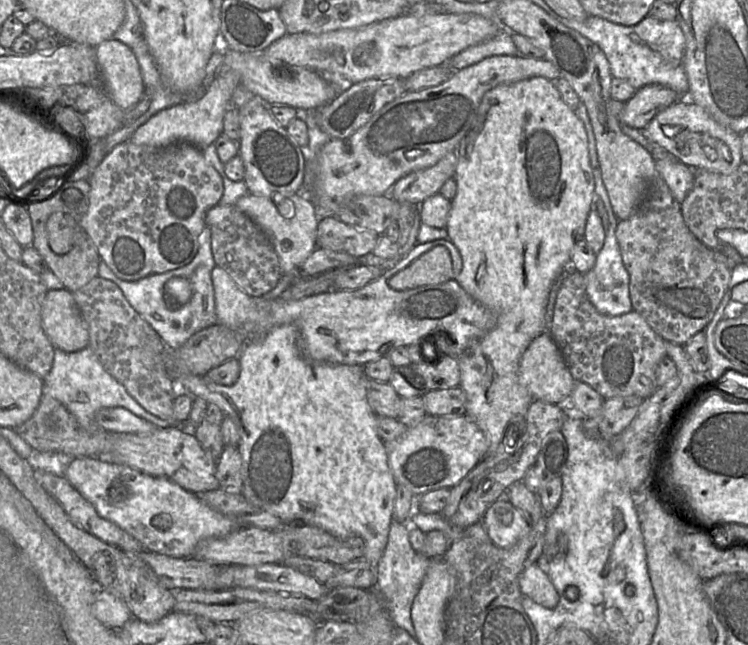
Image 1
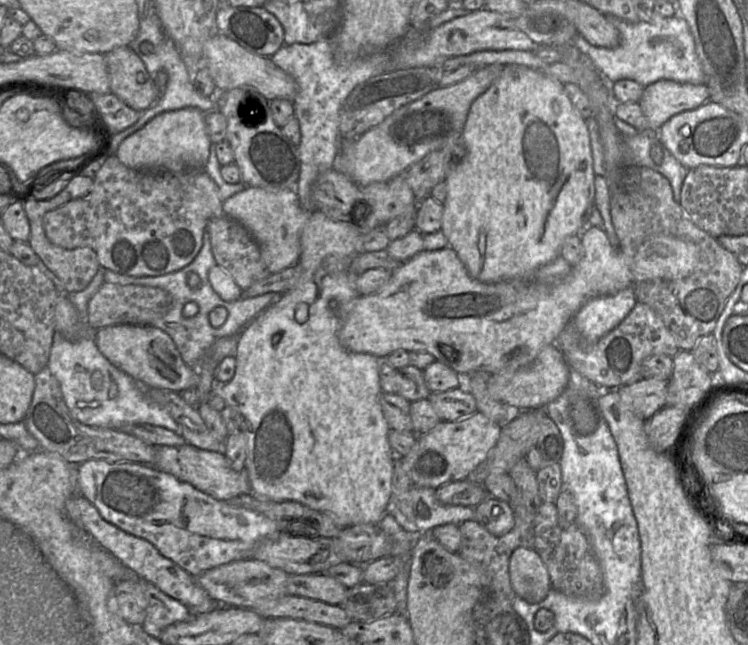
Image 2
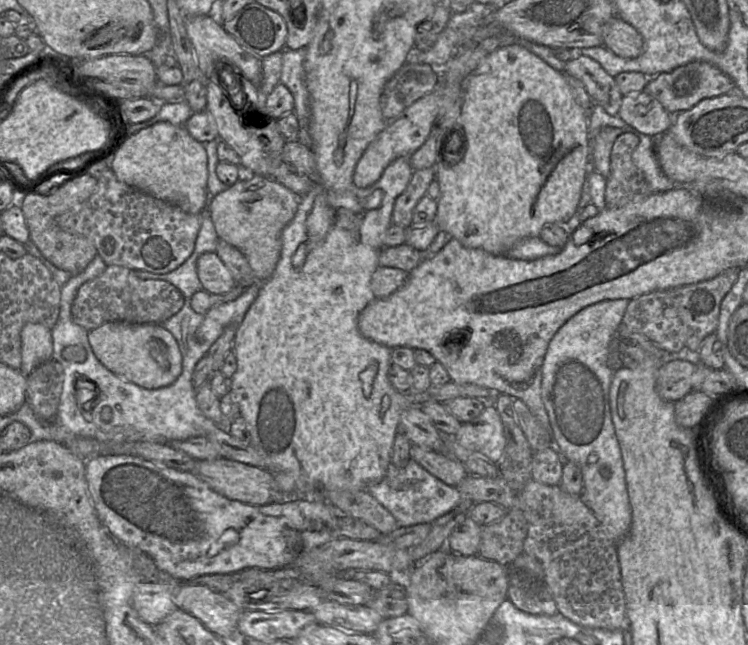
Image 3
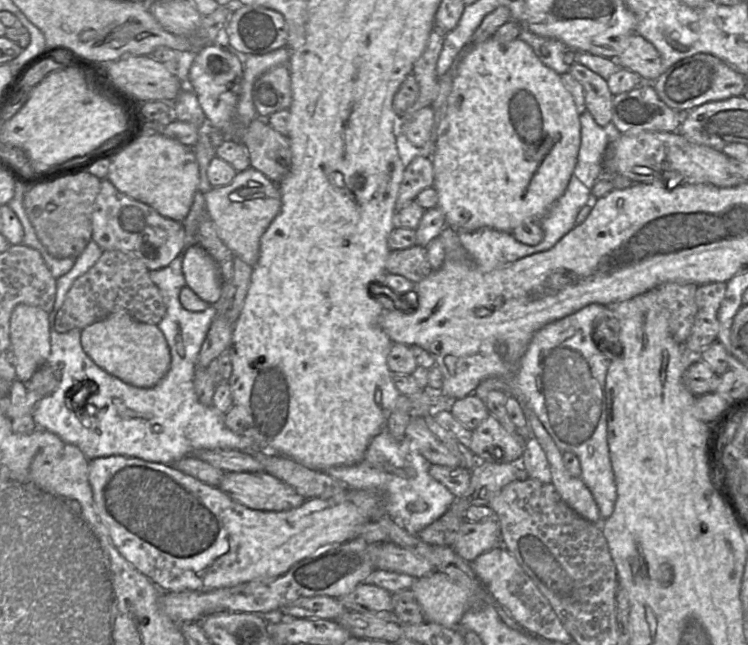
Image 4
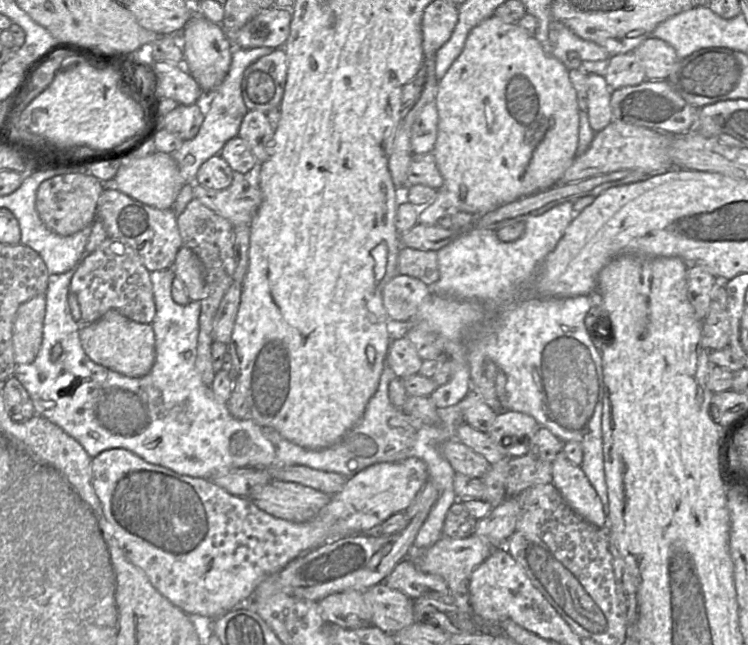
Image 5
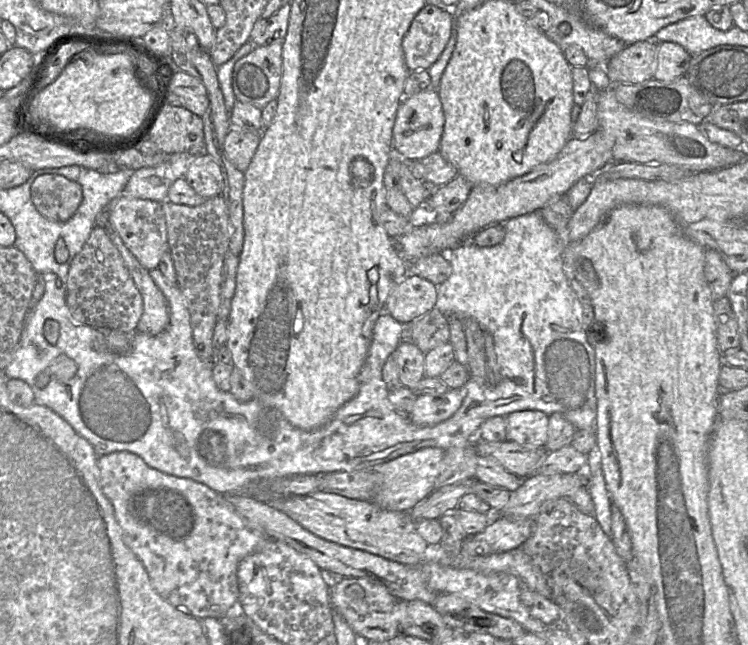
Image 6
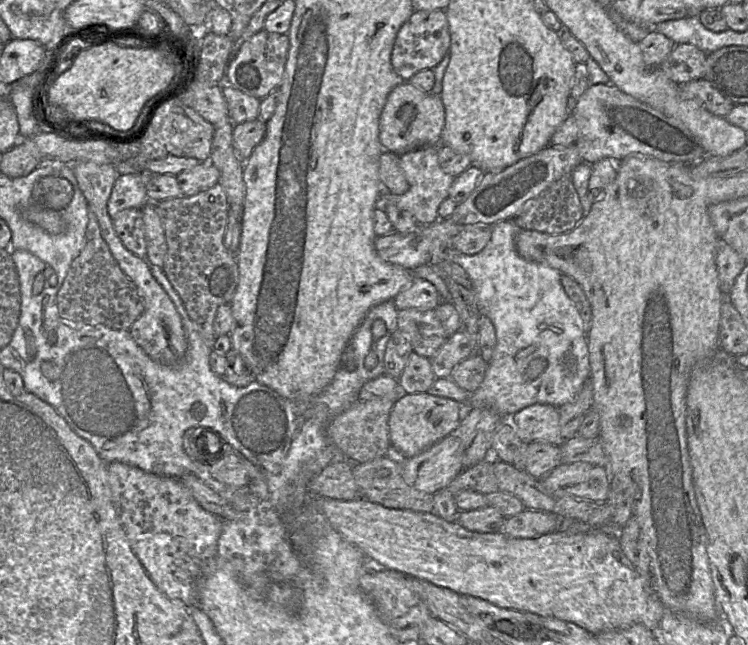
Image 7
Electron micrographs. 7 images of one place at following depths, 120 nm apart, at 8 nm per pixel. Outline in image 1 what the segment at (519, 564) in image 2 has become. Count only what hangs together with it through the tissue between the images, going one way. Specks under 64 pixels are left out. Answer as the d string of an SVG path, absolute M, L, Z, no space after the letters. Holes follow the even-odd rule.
M540 560L521 572L519 586L523 596L530 597L546 608L555 608L559 602L559 595Z

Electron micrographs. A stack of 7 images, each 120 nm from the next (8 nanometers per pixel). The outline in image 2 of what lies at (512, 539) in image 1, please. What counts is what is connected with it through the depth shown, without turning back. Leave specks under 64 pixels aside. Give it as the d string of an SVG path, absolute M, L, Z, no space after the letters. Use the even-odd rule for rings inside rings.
M489 497L474 507L475 520L495 536L508 533L515 525L513 511L504 501Z

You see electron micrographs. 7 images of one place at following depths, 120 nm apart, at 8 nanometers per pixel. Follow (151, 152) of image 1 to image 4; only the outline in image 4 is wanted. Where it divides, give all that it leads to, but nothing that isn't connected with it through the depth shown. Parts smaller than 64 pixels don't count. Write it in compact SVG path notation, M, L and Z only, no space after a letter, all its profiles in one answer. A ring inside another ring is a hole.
M107 179L101 180L100 191L92 212L92 240L105 250L132 253L149 270L169 265L184 246L182 222L166 218L149 205L128 197Z

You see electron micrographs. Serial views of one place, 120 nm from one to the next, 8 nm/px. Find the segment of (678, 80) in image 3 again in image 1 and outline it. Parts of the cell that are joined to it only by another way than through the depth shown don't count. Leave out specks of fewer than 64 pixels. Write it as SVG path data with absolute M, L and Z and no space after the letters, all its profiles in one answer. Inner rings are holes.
M650 84L636 91L617 118L622 125L642 130L660 111L678 100L679 94L672 89Z

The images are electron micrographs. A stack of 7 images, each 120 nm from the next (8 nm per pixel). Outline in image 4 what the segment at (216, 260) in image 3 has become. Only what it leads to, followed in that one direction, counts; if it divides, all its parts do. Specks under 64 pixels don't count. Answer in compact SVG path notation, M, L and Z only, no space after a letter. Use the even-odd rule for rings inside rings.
M194 244L185 250L182 271L186 286L210 305L217 303L223 279L216 261L203 247Z

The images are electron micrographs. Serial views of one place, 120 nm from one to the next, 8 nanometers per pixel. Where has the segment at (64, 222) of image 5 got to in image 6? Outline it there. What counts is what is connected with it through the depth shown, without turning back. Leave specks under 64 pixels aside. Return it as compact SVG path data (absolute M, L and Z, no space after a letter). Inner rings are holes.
M44 174L31 186L31 198L36 209L55 222L68 221L82 202L82 187L58 174Z

